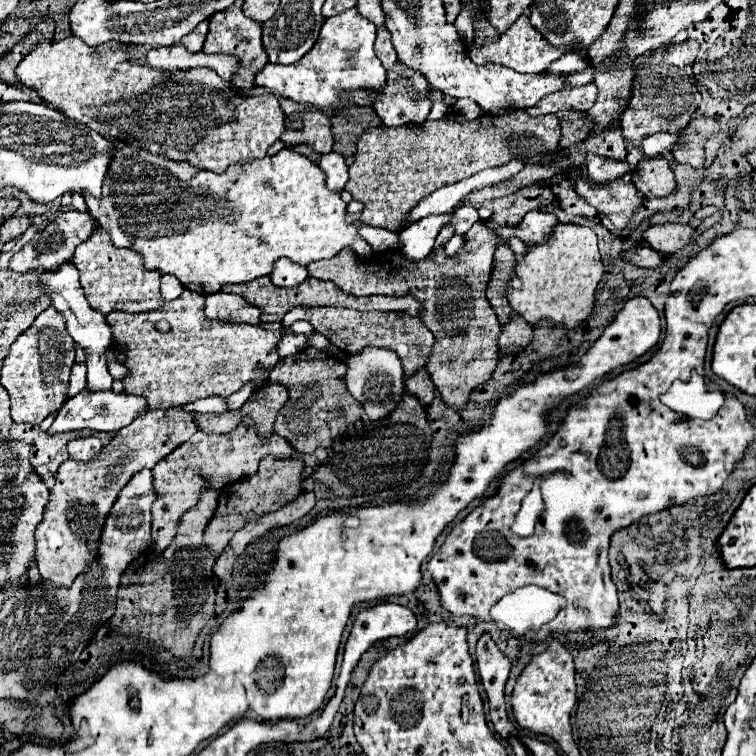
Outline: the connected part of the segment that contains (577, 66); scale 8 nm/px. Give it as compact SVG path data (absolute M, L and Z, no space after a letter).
M565 54L561 60L551 64L549 72L561 72L561 74L565 74L565 72L583 72L585 68L589 68L589 60L581 60L575 54Z

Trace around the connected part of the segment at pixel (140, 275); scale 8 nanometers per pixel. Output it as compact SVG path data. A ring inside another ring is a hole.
M97 228L89 236L89 240L85 240L75 250L73 264L79 270L79 280L89 306L101 314L109 314L113 310L123 310L131 314L153 312L165 304L159 292L161 274L145 270L145 266L141 264L141 256L137 256L137 252L127 248L115 248L109 234L103 228Z

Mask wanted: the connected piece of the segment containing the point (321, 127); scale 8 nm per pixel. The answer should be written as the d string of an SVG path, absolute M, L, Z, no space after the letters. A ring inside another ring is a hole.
M301 110L301 112L295 112L293 116L301 116L305 126L303 126L303 130L293 130L289 126L281 134L283 144L287 148L297 146L297 144L307 144L307 146L315 148L321 154L329 154L331 146L333 146L329 116L323 114L321 110Z

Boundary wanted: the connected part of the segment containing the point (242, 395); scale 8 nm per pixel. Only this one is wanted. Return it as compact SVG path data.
M243 386L239 392L227 396L227 404L229 404L227 408L229 410L239 410L245 404L245 400L251 396L251 392L253 392L253 386Z

